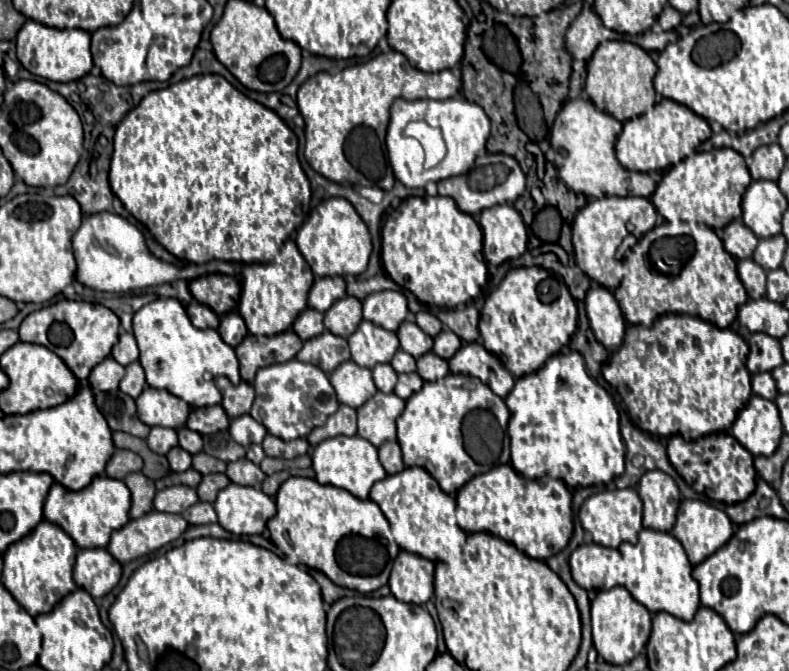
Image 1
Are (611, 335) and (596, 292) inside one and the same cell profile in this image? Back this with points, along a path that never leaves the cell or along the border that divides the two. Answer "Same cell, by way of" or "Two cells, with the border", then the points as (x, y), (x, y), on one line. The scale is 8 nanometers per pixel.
Same cell, by way of (594, 316)

